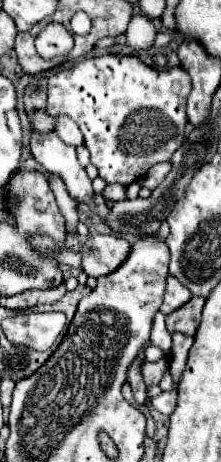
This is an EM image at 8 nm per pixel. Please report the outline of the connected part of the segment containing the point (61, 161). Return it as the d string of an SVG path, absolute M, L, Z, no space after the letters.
M33 133L31 155L41 167L45 167L45 171L61 175L69 195L75 201L89 205L91 209L95 207L95 191L91 187L91 179L87 177L85 169L77 163L75 147L63 143L55 133L49 135Z

